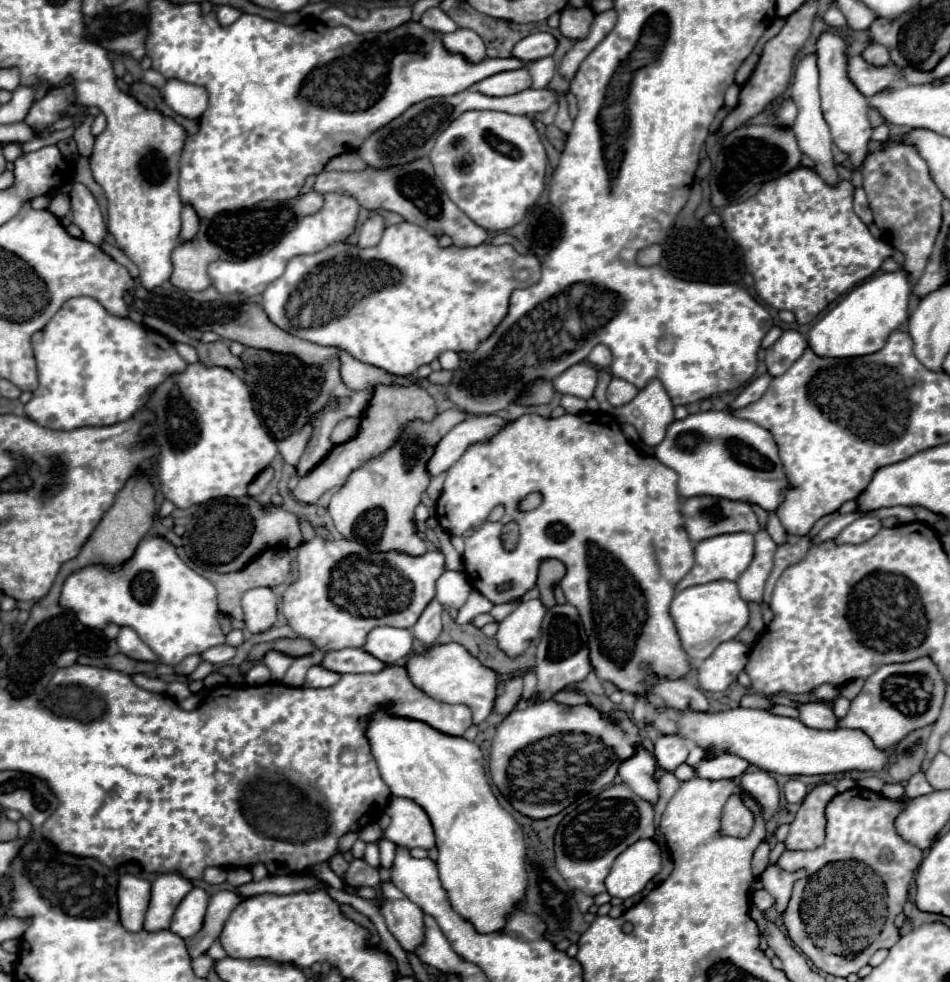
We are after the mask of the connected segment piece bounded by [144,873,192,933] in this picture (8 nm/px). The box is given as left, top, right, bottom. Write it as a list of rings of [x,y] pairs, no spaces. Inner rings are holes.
[[[178,873],[158,875],[158,879],[152,883],[152,899],[144,917],[144,931],[156,933],[168,929],[178,903],[190,889],[192,883]]]

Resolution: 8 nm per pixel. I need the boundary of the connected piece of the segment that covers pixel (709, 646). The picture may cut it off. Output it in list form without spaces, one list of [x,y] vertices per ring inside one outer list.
[[[712,581],[676,593],[670,605],[670,615],[686,655],[694,661],[704,661],[720,643],[734,639],[744,629],[748,623],[748,603],[740,597],[734,581]]]

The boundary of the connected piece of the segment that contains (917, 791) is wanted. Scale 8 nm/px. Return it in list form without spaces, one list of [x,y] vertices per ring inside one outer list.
[[[916,773],[916,775],[912,775],[912,777],[906,781],[904,791],[906,791],[906,795],[908,795],[908,797],[912,797],[912,799],[914,799],[914,797],[920,797],[920,795],[932,793],[934,789],[932,789],[932,785],[926,781],[924,773]]]

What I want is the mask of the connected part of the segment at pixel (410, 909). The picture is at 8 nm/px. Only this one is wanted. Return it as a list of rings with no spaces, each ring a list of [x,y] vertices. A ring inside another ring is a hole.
[[[392,883],[380,885],[382,897],[382,915],[390,933],[402,945],[406,953],[416,953],[416,945],[420,945],[420,937],[424,937],[424,913],[422,909],[408,901],[408,899],[394,899],[404,897]]]

